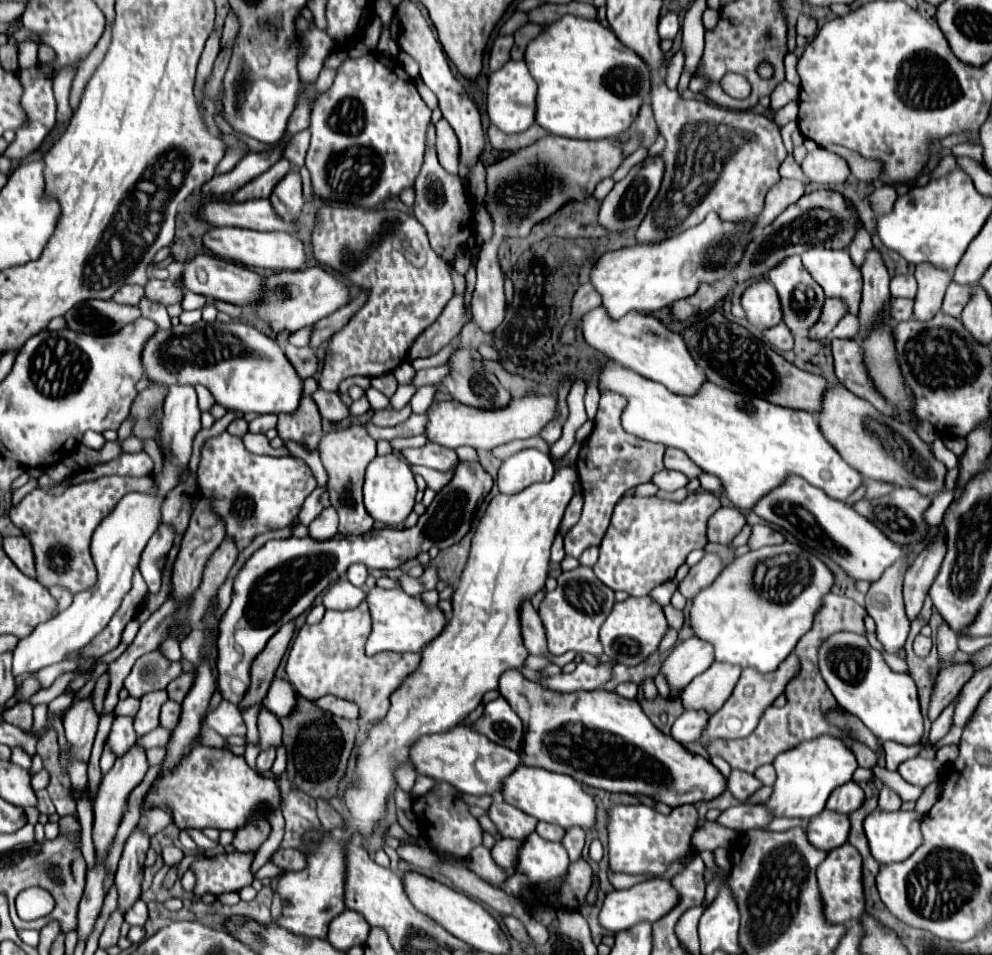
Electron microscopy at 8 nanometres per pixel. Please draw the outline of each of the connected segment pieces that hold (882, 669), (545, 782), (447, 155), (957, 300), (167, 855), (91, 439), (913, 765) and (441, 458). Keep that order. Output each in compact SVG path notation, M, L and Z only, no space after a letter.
M837 632L827 636L821 646L819 646L819 670L823 680L827 682L831 694L835 696L837 704L845 710L849 710L851 714L857 714L865 726L869 726L869 730L873 730L873 734L877 734L881 738L881 744L887 740L899 742L899 744L917 744L921 740L923 734L923 716L919 710L919 700L917 700L917 688L915 682L909 674L899 674L893 672L883 654L879 650L875 650L865 636L861 634L853 634L853 632Z
M521 766L521 770L515 770L505 780L505 790L501 794L507 804L523 810L525 814L529 814L537 820L557 824L563 830L569 830L571 826L579 826L585 832L589 832L597 824L597 804L595 804L593 796L587 794L583 790L583 786L567 774L549 772L543 768Z
M445 120L437 122L437 156L447 172L459 174L459 142Z
M951 282L947 288L947 294L945 294L941 312L947 316L953 316L953 318L959 318L967 300L969 300L969 290L965 290L965 286L957 286L955 282Z
M167 846L167 848L161 850L161 856L163 856L163 862L165 862L167 866L171 866L171 864L181 862L183 850L179 850L179 848L175 848L175 846Z
M89 430L89 432L85 432L85 434L83 434L81 444L83 444L83 446L87 446L87 448L93 448L93 450L99 450L99 448L103 448L105 438L103 438L99 432Z
M909 758L905 762L899 764L899 774L915 784L915 786L927 786L931 782L935 782L939 776L941 776L941 762L939 760L927 760L927 758Z
M425 444L421 448L405 448L401 450L401 456L409 462L409 464L421 464L439 472L449 472L457 466L457 454L451 448L439 446L439 444Z

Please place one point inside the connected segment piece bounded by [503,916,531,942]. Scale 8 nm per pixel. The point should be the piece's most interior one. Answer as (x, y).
(515, 927)

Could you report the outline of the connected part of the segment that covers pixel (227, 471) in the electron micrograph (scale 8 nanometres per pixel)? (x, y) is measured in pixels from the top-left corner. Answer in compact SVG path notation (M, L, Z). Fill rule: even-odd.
M223 432L209 438L201 448L197 486L201 496L211 500L211 510L227 526L223 540L231 540L241 554L259 534L287 528L317 484L303 460L253 454L239 436Z

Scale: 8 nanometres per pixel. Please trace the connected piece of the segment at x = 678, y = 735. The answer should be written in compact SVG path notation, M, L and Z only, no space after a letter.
M683 712L675 724L671 726L671 738L677 740L679 744L695 742L697 734L701 734L701 726L705 726L709 718L705 714L693 714L693 712Z

